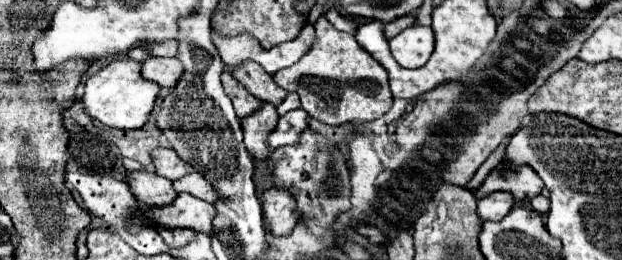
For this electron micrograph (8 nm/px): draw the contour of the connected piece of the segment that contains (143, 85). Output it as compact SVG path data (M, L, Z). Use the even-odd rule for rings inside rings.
M128 57L110 61L104 69L100 69L96 75L88 77L84 85L84 113L92 119L98 119L106 127L116 129L140 129L152 111L154 99L158 97L160 87L152 81L142 79L140 75L140 63L132 61Z

